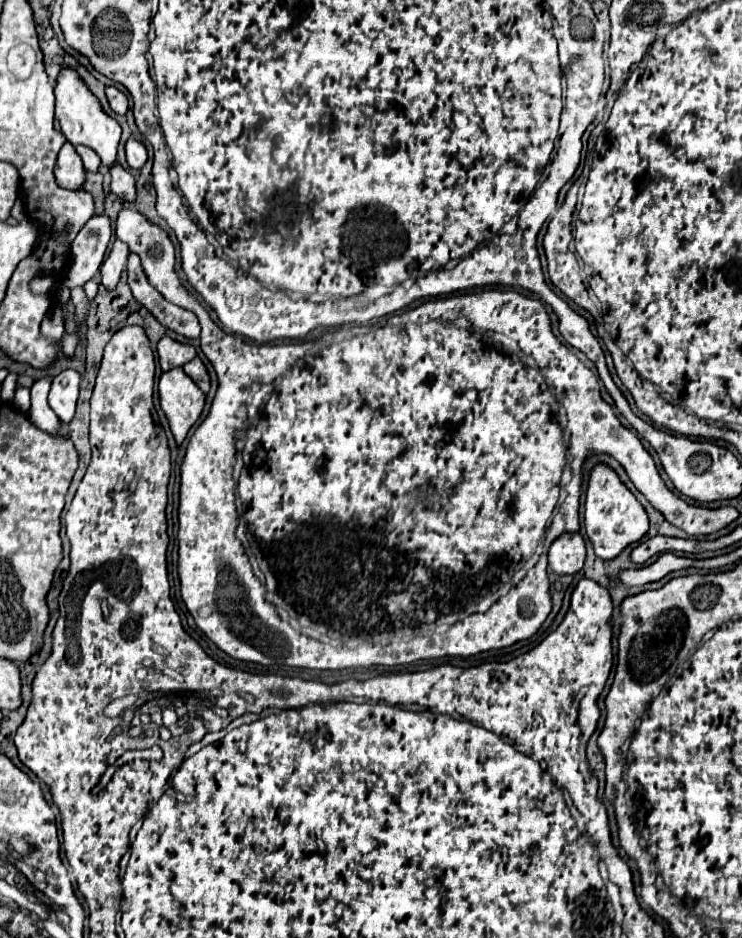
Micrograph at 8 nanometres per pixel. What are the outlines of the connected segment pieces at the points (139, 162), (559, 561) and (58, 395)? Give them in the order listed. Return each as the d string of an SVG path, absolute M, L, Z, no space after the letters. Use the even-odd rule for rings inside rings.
M131 137L127 141L125 149L127 149L127 163L129 163L129 167L141 169L145 165L145 161L147 161L147 149L145 149L145 145L141 141L137 141L137 139Z
M579 533L561 535L549 547L549 567L557 575L575 575L585 563L585 541Z
M67 369L59 373L49 391L49 405L61 419L61 423L71 423L77 407L77 397L79 397L79 373L73 369Z

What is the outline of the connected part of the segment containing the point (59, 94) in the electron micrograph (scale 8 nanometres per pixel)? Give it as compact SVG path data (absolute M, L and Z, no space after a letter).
M63 69L59 73L57 85L55 85L55 97L57 97L57 105L55 105L55 117L61 123L61 133L67 137L69 143L73 145L87 145L91 147L99 159L103 167L113 167L117 161L117 145L119 145L119 137L121 137L121 127L115 119L111 119L99 105L97 97L87 89L87 85L79 79L79 75L73 69Z

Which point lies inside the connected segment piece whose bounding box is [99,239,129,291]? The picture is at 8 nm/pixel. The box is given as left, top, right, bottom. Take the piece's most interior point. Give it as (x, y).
(112, 267)

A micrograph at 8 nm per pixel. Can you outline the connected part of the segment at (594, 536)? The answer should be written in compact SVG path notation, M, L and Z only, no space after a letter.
M597 465L591 471L585 501L585 531L589 541L593 543L595 555L607 561L619 557L627 545L641 541L649 531L649 519L645 509L633 497L633 493L619 481L615 471L607 465Z

